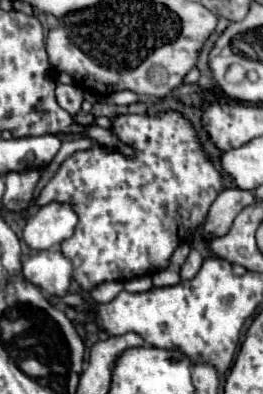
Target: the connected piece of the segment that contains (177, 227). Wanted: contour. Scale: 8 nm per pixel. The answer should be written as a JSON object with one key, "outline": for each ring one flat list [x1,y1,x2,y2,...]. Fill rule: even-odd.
{"outline":[[165,112,159,116,127,114,113,120,111,132,127,146,133,148,133,158,123,156,117,148,99,142,93,148,71,154,55,174,55,178,41,190,37,206,59,202,69,204,79,216,79,228,91,228,83,236,71,236,65,256,73,262,73,278,83,290,107,280,131,280,137,276,155,274,167,268,175,248,187,240,189,234,201,230,209,206,223,190,223,178,209,154,199,144,199,132,191,120,181,112]]}

